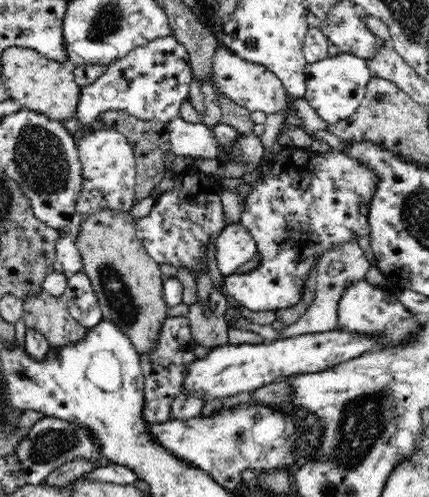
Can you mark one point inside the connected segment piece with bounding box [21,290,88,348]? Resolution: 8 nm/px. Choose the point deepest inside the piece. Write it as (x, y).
(50, 316)

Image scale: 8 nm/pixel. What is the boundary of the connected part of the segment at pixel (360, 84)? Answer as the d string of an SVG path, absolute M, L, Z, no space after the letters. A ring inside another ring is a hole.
M340 52L321 61L312 64L307 63L305 75L304 98L328 125L345 121L354 114L365 98L368 81L374 76L373 70L366 63L366 59Z

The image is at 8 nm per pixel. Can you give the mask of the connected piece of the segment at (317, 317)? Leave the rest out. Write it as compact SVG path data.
M346 242L346 244L342 244L342 246L330 248L328 252L324 252L324 254L318 258L315 300L298 322L290 324L290 326L284 328L281 333L277 333L271 325L260 326L260 324L253 324L241 315L236 321L228 321L228 325L229 327L237 327L238 329L246 329L246 331L258 333L264 337L264 340L269 342L276 341L279 338L285 340L286 338L295 338L302 334L314 334L335 330L338 326L337 307L340 298L344 295L344 288L346 288L348 284L352 284L352 282L356 282L356 280L365 278L364 276L366 276L366 272L368 272L370 266L372 265L368 262L368 259L366 259L364 251L362 251L362 248L357 242Z

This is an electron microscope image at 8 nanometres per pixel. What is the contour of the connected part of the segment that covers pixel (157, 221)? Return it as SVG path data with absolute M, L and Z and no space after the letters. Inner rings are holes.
M193 168L186 170L184 173L174 173L174 178L176 179L175 186L167 192L160 193L150 213L136 220L137 237L142 241L148 255L158 264L171 264L176 268L187 267L196 276L200 271L206 269L206 246L208 241L211 238L215 240L219 232L228 225L224 221L220 196L230 184L216 180L212 174L203 174Z

